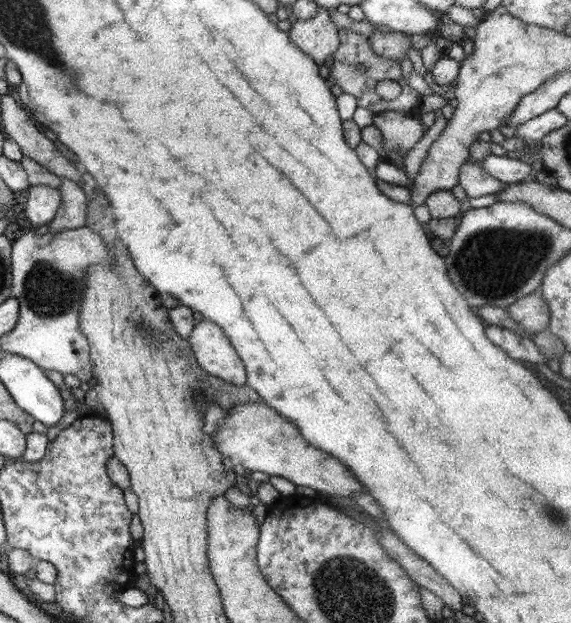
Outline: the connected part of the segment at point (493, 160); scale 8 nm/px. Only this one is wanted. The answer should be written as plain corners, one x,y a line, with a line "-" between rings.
490,154
481,162
481,166
493,177
505,184
524,182
534,170
531,165
521,159
508,156
498,157

